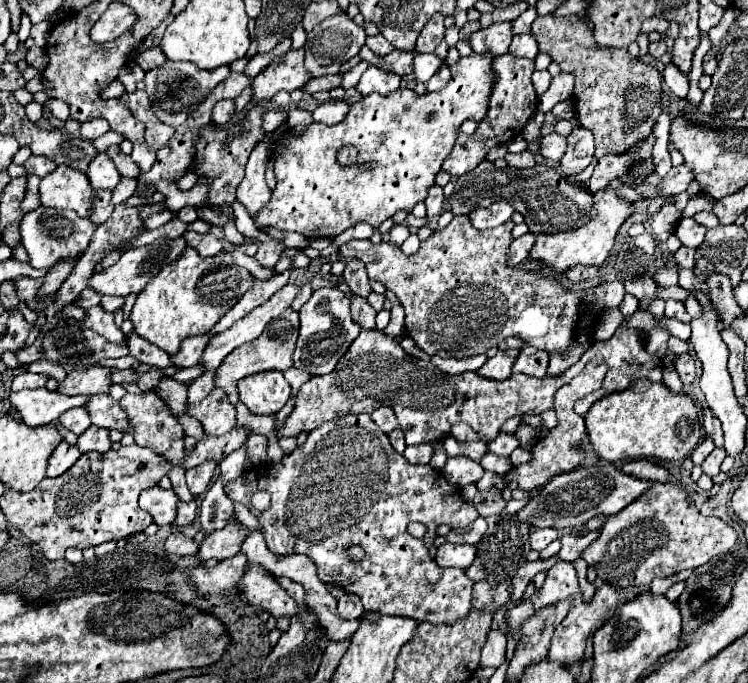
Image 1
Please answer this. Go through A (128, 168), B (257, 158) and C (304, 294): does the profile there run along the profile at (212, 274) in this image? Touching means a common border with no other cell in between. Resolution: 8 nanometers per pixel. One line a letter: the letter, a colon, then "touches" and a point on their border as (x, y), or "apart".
A: apart
B: apart
C: apart

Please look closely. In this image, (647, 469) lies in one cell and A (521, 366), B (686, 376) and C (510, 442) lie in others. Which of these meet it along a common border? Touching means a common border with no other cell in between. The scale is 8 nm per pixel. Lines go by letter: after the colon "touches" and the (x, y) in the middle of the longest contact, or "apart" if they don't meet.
A: apart
B: apart
C: apart

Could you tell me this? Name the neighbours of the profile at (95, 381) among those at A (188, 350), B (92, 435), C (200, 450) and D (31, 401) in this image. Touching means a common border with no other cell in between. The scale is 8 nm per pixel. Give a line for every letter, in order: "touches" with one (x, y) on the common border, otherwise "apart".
A: apart
B: apart
C: apart
D: touches (71, 395)

